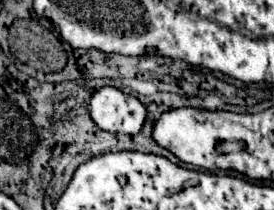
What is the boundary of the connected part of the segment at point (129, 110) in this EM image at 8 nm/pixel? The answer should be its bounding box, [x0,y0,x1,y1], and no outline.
[90,86,146,134]

